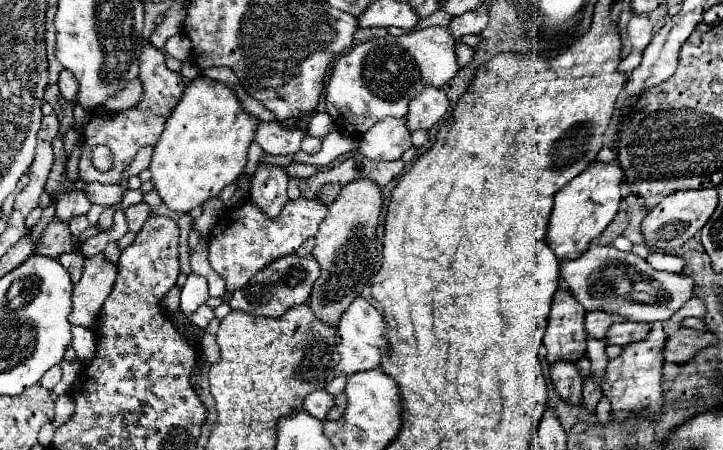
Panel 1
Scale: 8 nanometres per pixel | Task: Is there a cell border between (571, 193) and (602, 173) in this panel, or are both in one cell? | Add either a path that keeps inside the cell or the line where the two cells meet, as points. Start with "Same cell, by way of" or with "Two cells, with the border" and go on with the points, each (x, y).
Same cell, by way of (571, 190), (584, 185), (593, 182)

